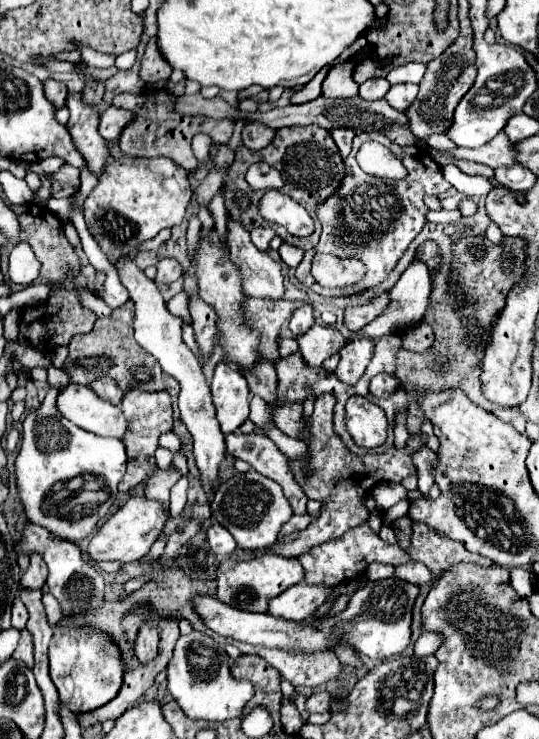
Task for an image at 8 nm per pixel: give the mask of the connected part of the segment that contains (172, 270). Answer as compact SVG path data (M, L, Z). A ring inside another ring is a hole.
M162 258L158 262L158 274L156 274L156 282L160 284L170 284L174 280L178 280L182 276L182 266L176 258Z

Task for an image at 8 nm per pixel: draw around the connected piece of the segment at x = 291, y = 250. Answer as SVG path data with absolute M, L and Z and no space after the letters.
M282 244L278 252L280 252L282 262L288 264L290 268L296 268L300 264L300 260L302 260L302 254L304 254L302 248L296 248L296 246L290 246L290 244Z

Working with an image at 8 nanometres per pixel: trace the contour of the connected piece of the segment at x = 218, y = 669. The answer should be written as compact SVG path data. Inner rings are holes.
M192 632L188 636L180 636L176 646L174 646L174 656L168 662L168 690L174 696L174 700L180 704L180 708L184 710L186 716L190 718L202 718L202 720L210 720L210 722L224 722L228 718L240 716L244 704L252 698L254 688L248 682L248 686L238 686L238 680L234 680L230 676L230 666L228 666L228 656L224 650L220 650L216 646L216 640L212 640L210 636L202 634L202 632ZM202 650L210 650L210 654L202 654Z

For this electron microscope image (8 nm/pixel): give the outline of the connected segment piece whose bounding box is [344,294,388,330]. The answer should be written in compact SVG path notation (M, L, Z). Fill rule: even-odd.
M382 294L380 298L372 300L372 302L366 304L366 306L346 308L346 312L344 312L344 324L352 330L362 329L386 308L386 304L388 304L388 294Z

